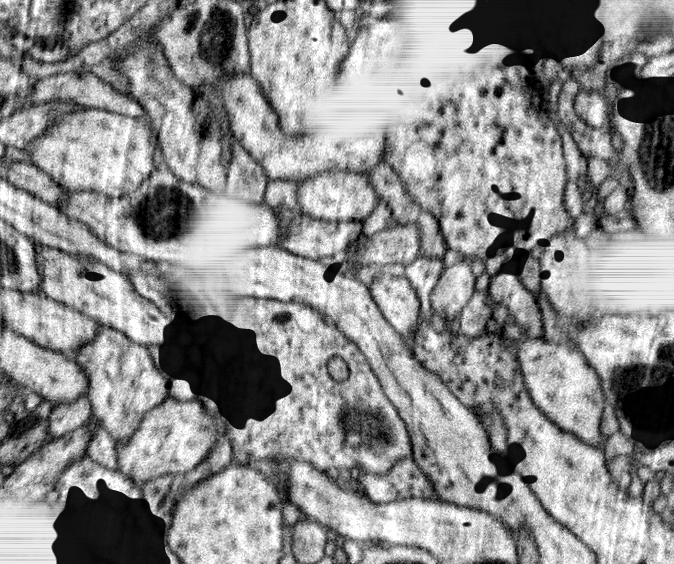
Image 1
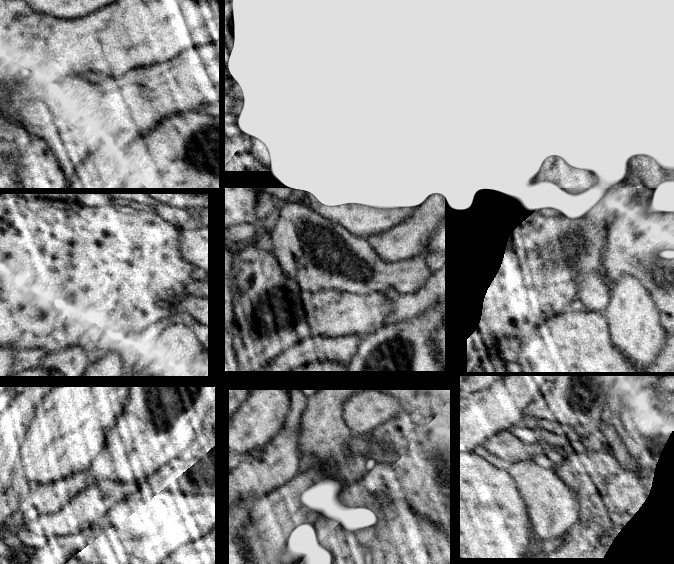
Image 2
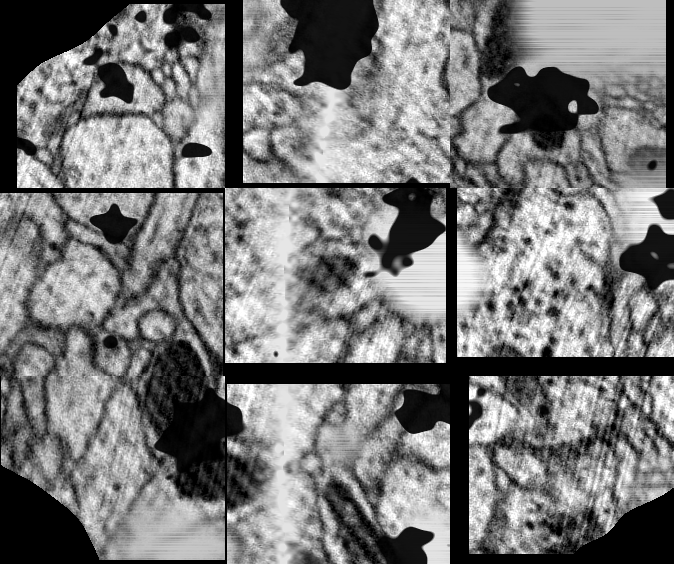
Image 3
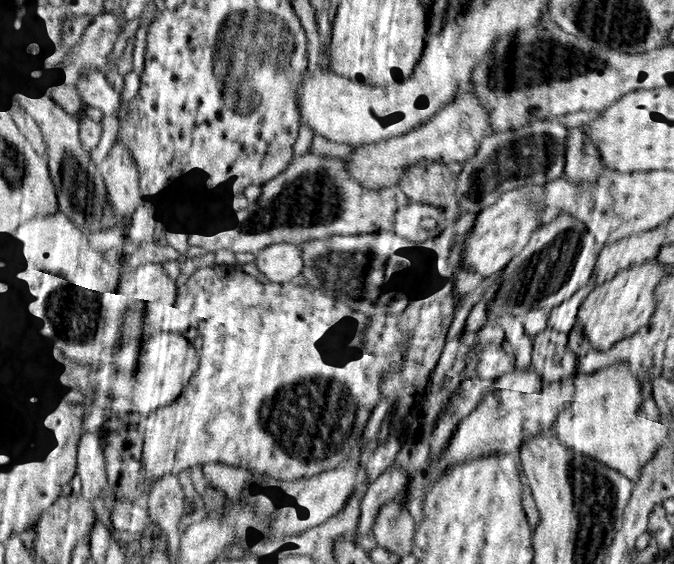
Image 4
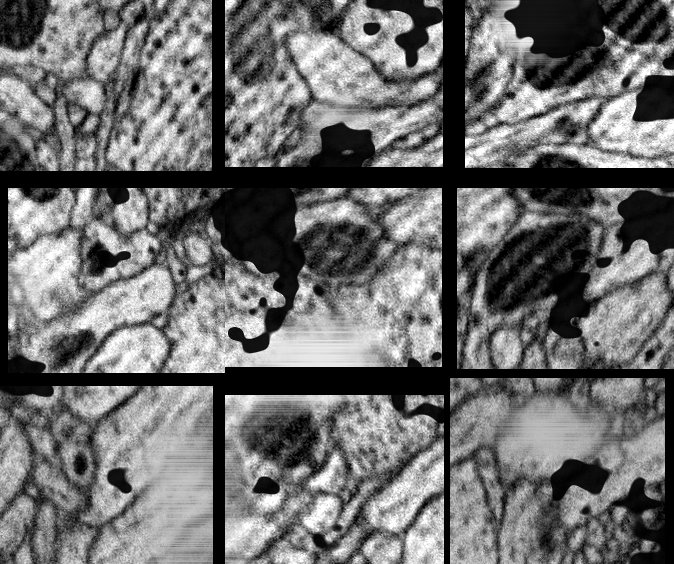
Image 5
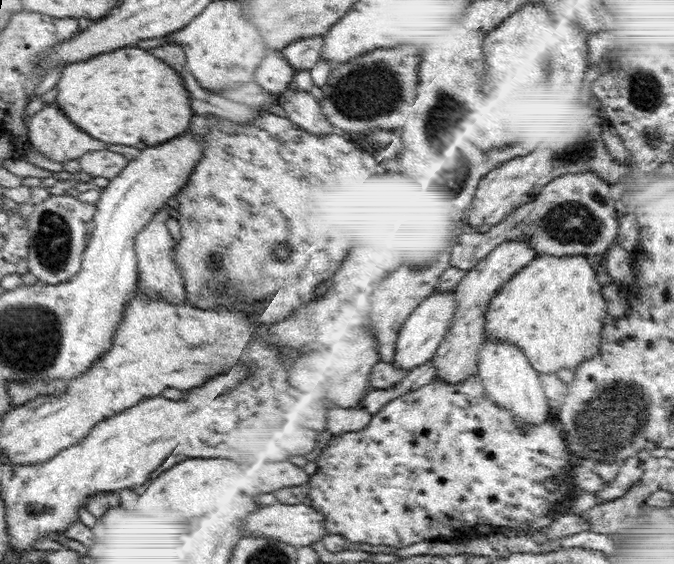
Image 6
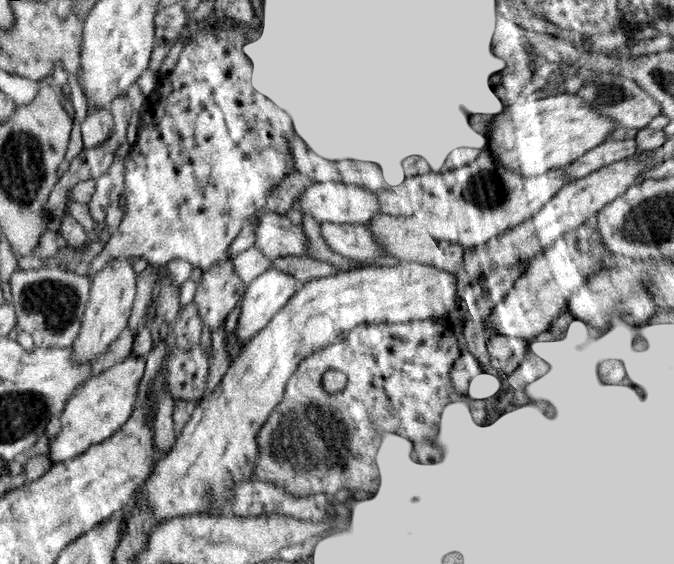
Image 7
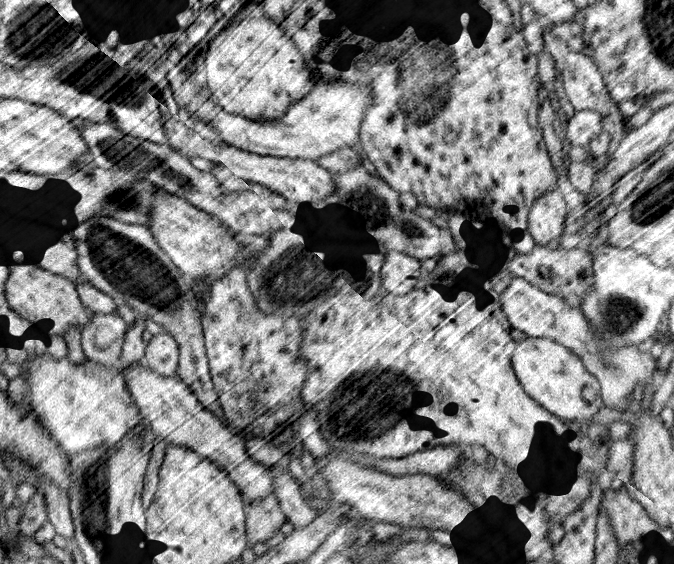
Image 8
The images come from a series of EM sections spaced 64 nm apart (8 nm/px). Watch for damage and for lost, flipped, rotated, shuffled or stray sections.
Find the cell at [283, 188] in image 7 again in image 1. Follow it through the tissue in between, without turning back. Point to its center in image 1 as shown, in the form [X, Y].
[387, 186]

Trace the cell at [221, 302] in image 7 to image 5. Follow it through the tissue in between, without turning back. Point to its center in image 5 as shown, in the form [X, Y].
[199, 251]

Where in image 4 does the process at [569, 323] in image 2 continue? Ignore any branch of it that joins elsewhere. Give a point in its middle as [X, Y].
[377, 31]

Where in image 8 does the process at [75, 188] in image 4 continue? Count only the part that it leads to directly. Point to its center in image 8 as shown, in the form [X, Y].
[580, 225]

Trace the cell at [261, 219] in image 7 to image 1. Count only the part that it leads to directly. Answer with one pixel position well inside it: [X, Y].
[388, 248]

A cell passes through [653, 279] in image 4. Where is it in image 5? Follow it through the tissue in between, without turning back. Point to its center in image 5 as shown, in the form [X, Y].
[617, 327]

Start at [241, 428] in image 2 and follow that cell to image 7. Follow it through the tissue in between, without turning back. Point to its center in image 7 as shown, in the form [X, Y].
[343, 204]

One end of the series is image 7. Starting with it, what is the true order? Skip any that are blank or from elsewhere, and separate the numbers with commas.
7, 1, 6, 2, 3, 5, 8, 4

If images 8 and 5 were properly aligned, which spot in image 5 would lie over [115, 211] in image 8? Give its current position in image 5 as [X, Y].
[566, 199]

